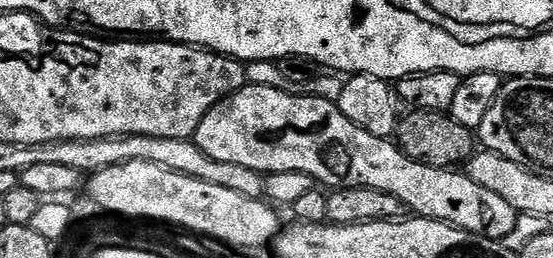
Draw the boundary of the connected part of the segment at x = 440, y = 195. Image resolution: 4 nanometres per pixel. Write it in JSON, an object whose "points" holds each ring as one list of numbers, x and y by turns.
{"points":[[247,84,208,111,204,120,200,120,200,128,196,128,192,140,204,153,212,156,212,160,224,160,224,164,244,164,244,168,263,176,276,172,304,172,312,176,315,183,334,190,376,188,380,192,388,192,417,217,434,218,437,222,467,230,469,234,478,234,481,238,503,240,512,232,519,218,518,211,508,204,508,200,496,196,496,192,488,192,488,188,480,188,480,184,476,184,476,180,466,173,412,160,391,139,377,138,372,136,372,132,364,132,364,128,352,124,352,120,340,112,338,103,323,98,288,96,288,92,280,92,276,88]]}

